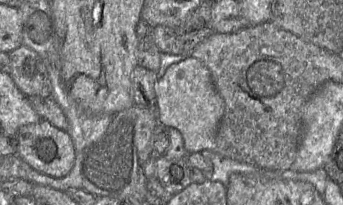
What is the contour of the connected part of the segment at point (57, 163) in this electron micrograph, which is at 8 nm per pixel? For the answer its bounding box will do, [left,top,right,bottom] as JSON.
[16,119,75,178]

